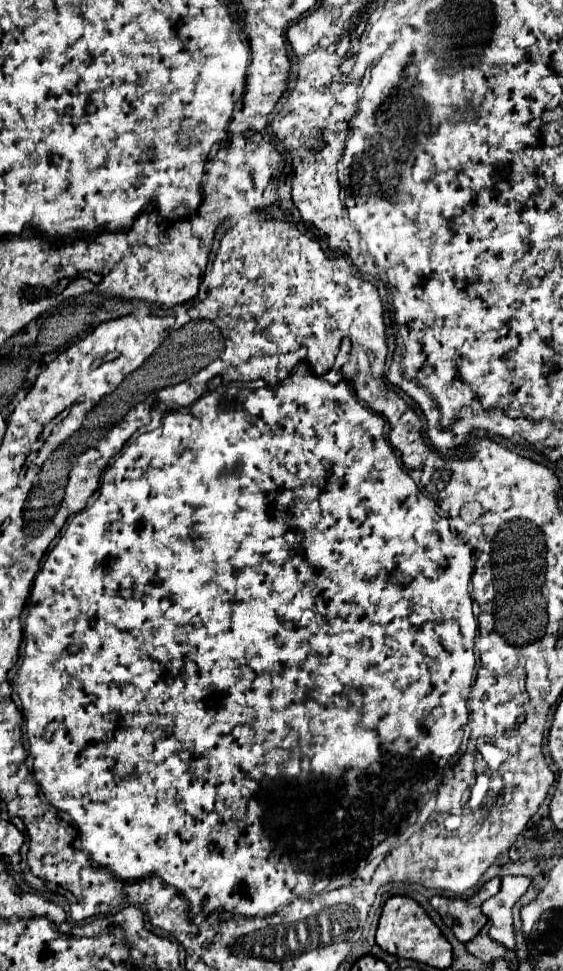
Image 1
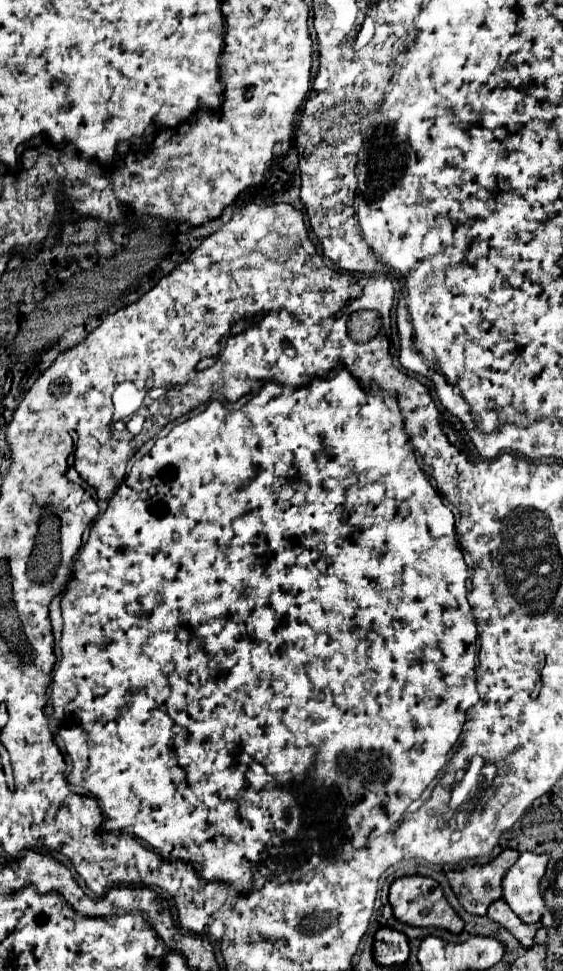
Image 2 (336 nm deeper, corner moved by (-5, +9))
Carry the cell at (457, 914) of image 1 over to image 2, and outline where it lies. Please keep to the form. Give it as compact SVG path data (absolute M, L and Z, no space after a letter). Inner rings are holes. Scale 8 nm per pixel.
M505 849L491 863L471 865L461 871L449 871L447 879L465 911L485 915L489 905L501 899L501 881L517 859L519 853L515 849Z

